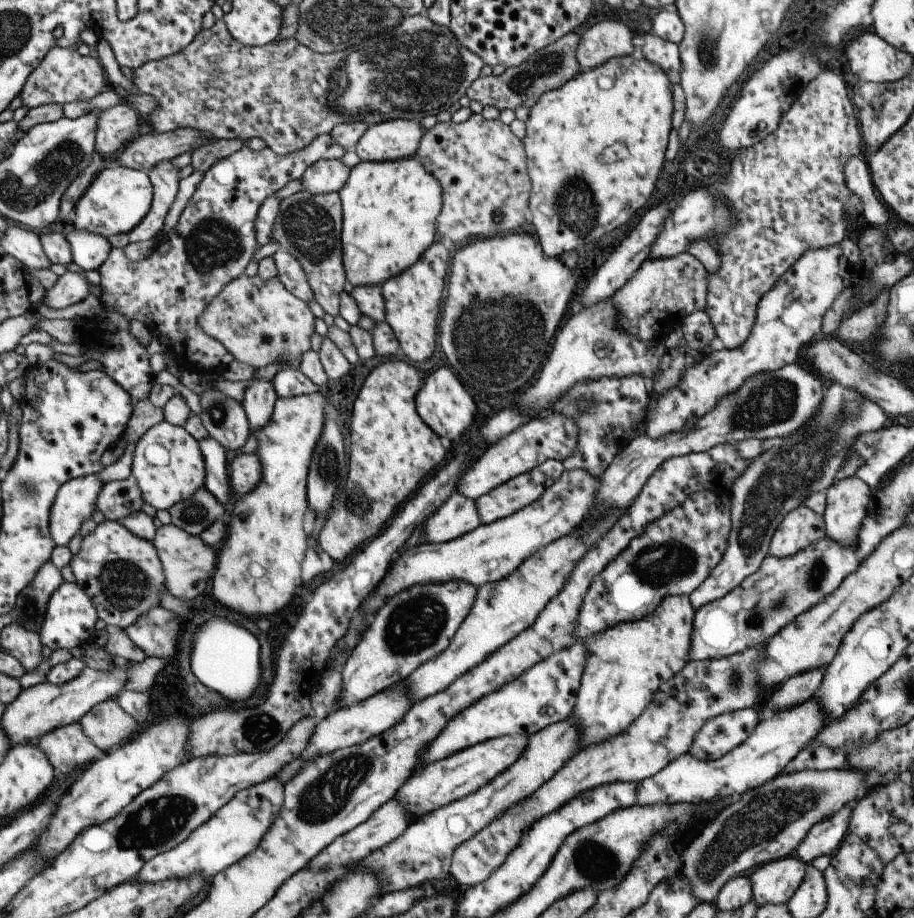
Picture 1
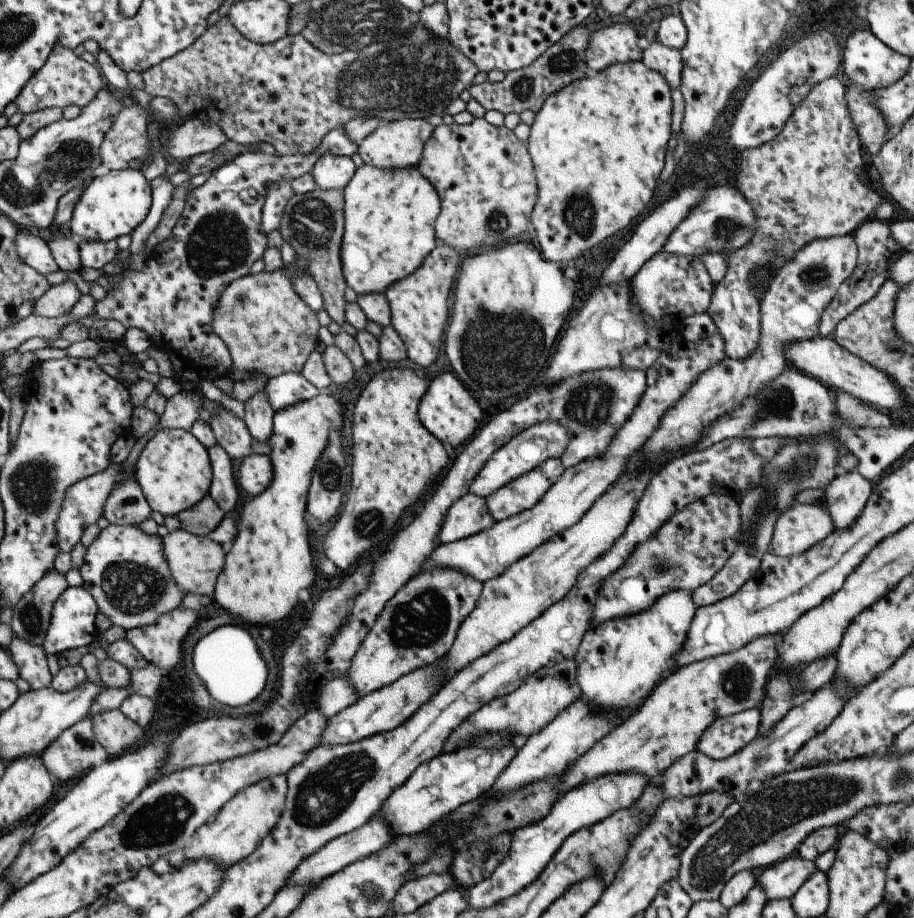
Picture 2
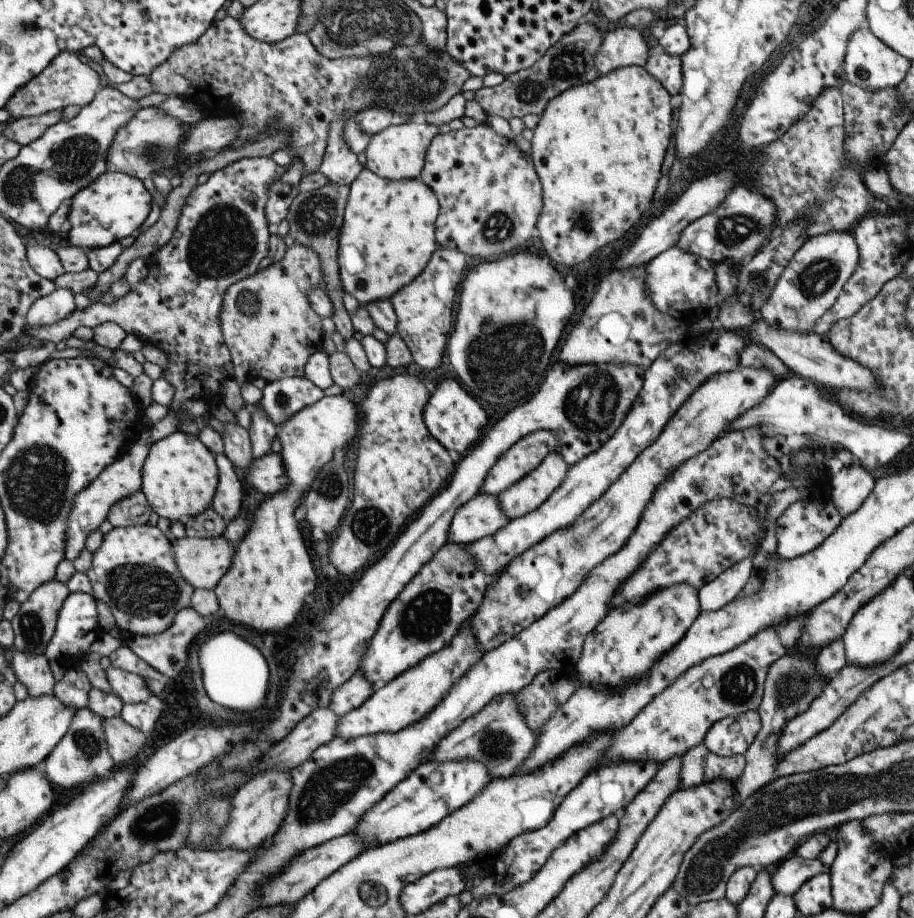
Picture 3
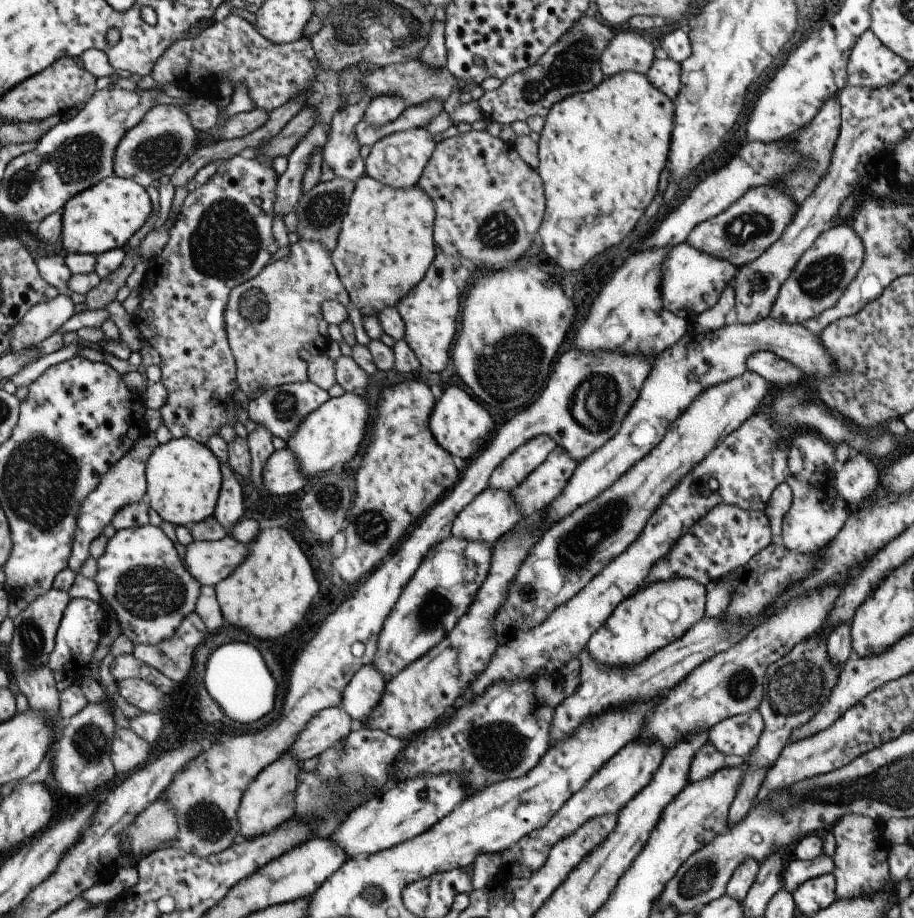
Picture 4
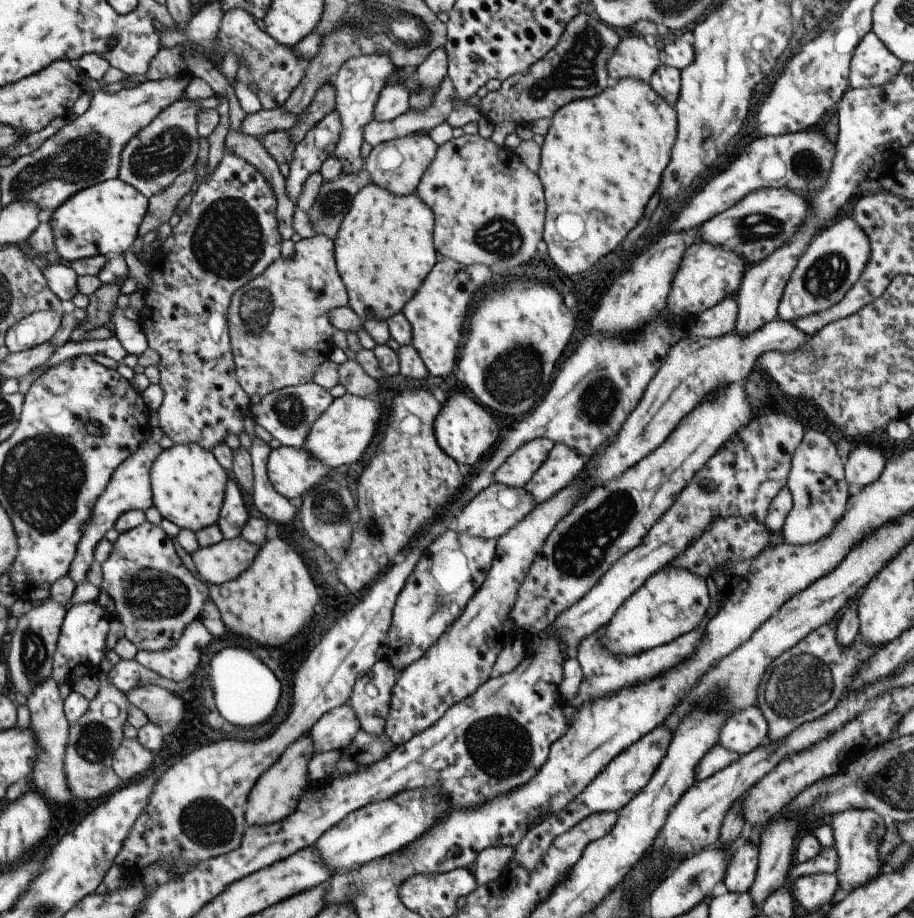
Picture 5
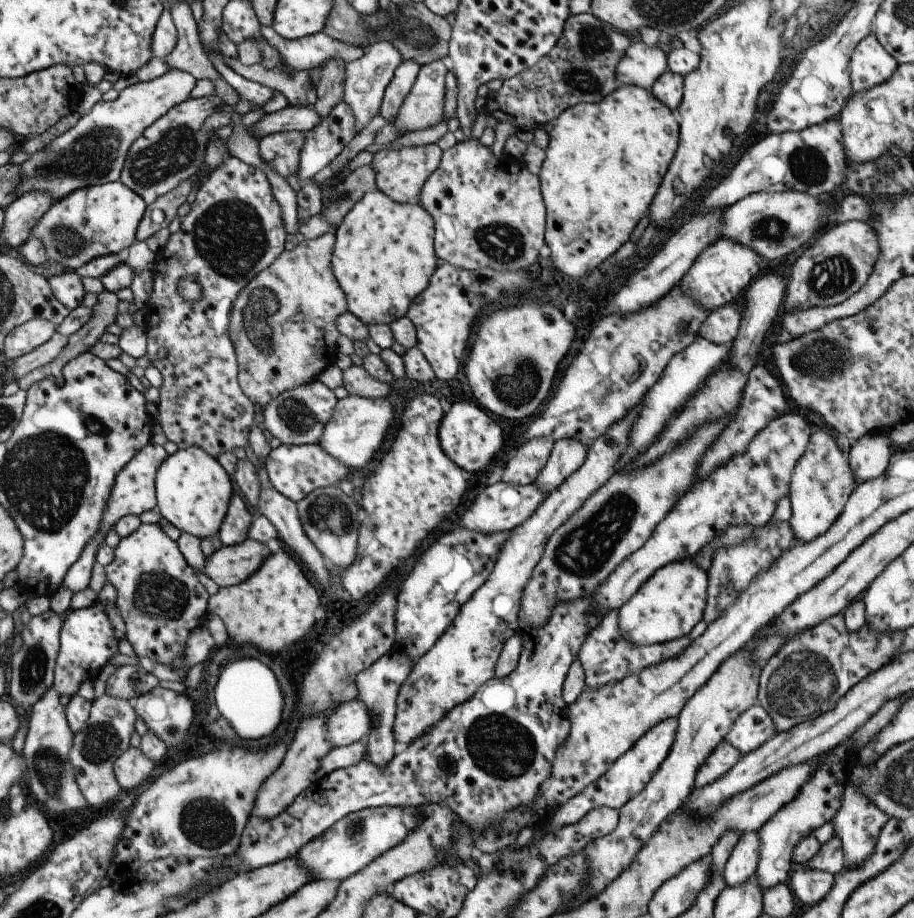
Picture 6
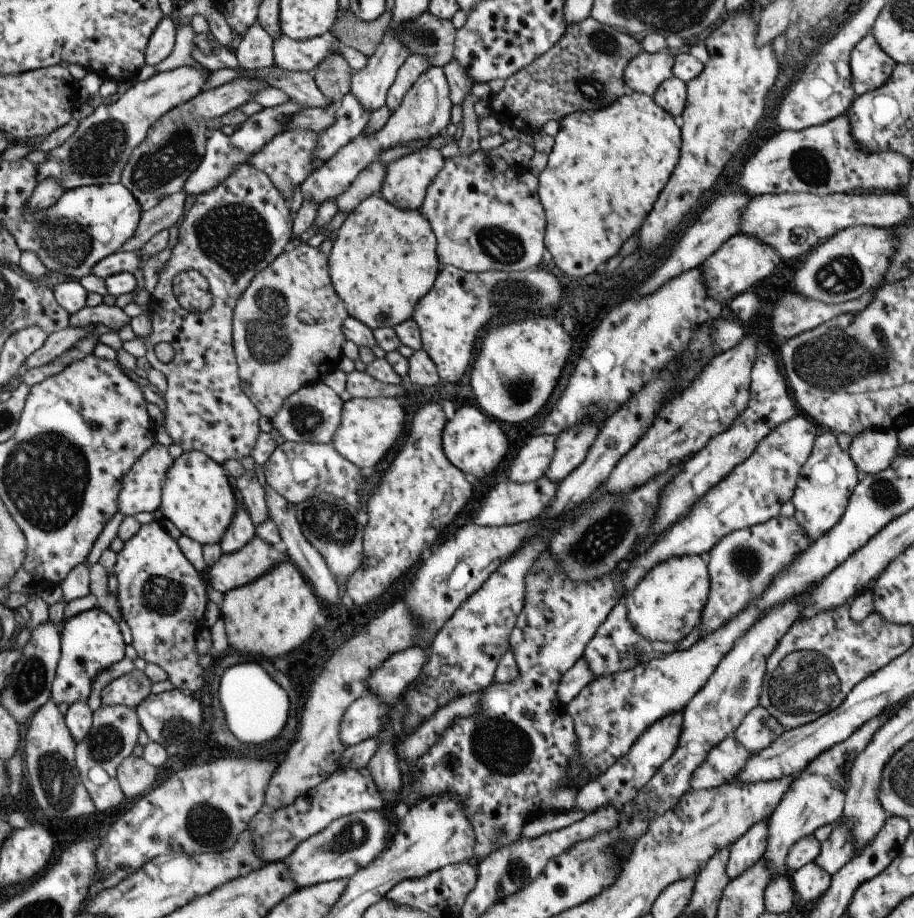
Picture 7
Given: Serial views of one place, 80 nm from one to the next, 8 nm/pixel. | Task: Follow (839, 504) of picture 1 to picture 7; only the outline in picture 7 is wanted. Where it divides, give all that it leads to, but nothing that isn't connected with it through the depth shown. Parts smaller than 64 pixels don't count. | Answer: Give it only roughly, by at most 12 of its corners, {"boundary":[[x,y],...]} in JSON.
{"boundary":[[865,429],[848,455],[861,475],[881,472],[897,456],[891,429]]}

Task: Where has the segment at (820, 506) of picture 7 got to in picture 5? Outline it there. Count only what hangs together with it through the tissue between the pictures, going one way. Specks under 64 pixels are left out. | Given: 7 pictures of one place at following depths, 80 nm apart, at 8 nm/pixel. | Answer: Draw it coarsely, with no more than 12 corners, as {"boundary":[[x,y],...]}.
{"boundary":[[806,429],[791,457],[783,542],[831,533],[850,490],[836,445]]}

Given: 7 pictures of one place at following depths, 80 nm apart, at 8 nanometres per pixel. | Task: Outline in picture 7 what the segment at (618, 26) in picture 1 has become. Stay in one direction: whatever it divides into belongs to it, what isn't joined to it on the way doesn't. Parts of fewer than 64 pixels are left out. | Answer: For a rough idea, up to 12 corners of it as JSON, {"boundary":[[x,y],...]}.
{"boundary":[[641,51],[623,71],[625,87],[652,96],[672,77],[666,51]]}

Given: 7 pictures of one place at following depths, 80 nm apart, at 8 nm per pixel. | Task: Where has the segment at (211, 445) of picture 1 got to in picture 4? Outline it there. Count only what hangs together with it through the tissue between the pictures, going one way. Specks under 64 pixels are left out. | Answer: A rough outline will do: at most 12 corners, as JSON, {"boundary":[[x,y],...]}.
{"boundary":[[227,464],[212,515],[229,535],[243,518],[241,486]]}

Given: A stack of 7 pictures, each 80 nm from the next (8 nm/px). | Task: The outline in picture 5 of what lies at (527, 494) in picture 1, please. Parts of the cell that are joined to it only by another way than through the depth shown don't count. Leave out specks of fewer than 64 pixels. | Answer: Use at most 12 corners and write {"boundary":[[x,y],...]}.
{"boundary":[[554,443],[524,484],[534,506],[559,492],[586,464]]}

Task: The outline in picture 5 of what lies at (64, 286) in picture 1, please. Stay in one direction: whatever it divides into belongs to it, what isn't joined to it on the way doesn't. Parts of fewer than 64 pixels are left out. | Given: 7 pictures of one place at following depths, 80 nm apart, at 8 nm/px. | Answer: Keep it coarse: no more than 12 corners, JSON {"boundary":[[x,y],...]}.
{"boundary":[[35,311],[4,334],[9,353],[50,342],[63,314]]}

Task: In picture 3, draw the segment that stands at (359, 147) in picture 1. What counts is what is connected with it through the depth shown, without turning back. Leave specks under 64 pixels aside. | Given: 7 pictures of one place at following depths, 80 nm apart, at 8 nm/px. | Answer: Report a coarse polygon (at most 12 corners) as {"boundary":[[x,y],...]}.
{"boundary":[[396,121],[370,138],[364,168],[419,179],[437,127]]}

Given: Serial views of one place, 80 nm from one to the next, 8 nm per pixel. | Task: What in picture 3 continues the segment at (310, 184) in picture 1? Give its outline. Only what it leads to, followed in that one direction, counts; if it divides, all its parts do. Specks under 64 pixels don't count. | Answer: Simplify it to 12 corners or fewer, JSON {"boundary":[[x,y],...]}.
{"boundary":[[345,115],[328,126],[317,171],[348,185],[363,168],[346,145]]}

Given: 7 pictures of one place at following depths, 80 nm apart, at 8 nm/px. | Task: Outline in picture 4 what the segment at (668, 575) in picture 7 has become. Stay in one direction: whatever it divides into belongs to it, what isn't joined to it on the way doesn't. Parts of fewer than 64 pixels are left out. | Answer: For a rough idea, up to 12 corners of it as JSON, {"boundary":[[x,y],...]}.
{"boundary":[[655,581],[585,643],[604,665],[641,662],[703,617],[707,587]]}

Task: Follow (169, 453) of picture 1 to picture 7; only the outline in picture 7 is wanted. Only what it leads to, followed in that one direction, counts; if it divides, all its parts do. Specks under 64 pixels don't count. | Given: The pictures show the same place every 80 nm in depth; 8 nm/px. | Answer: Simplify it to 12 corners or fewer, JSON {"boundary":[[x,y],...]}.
{"boundary":[[183,451],[160,508],[180,534],[218,544],[236,511],[223,466]]}

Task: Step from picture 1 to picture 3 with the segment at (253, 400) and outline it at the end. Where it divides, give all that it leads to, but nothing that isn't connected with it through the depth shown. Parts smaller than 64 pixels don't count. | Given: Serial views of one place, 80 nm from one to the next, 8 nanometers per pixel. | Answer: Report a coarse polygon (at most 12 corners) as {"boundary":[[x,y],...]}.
{"boundary":[[256,404],[248,437],[253,459],[269,452],[276,426]]}

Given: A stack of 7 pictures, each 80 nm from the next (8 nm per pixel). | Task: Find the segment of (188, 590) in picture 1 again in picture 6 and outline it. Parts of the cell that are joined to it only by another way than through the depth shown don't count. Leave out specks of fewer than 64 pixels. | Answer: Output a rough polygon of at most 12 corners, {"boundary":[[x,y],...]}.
{"boundary":[[246,538],[220,546],[204,574],[219,589],[249,578],[269,555]]}

